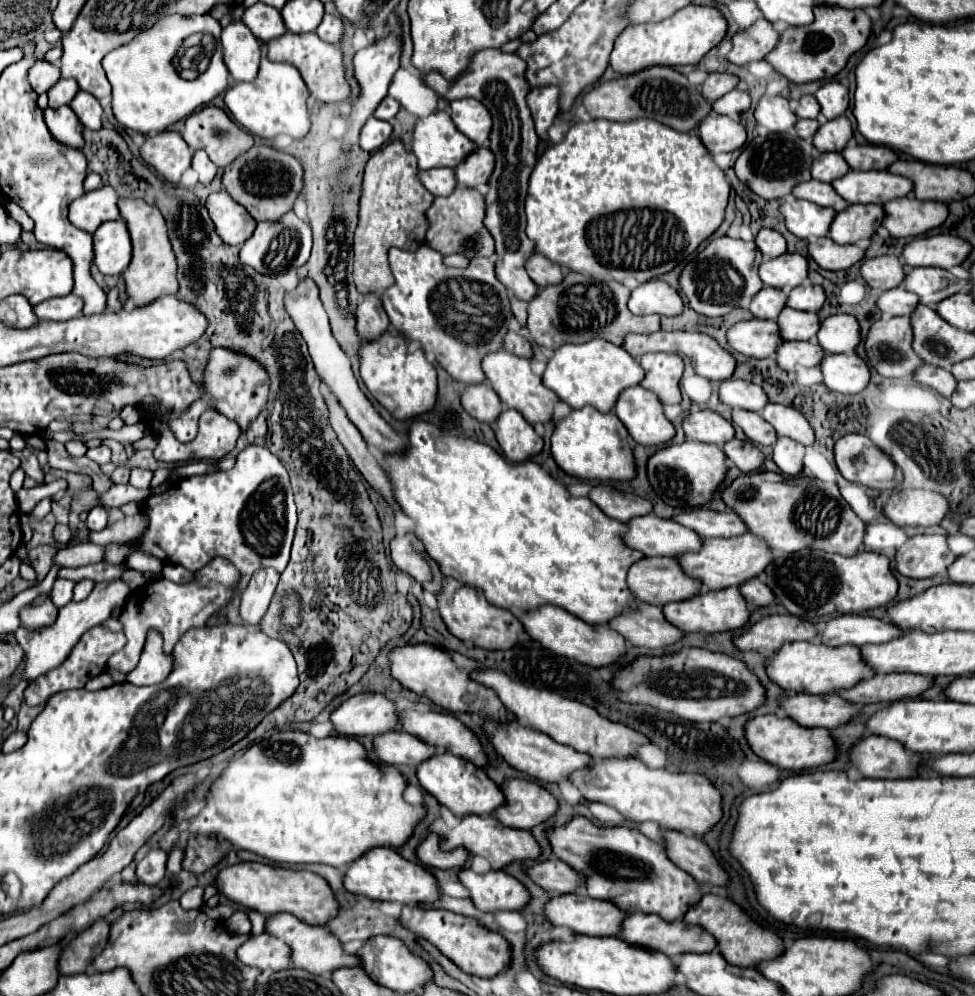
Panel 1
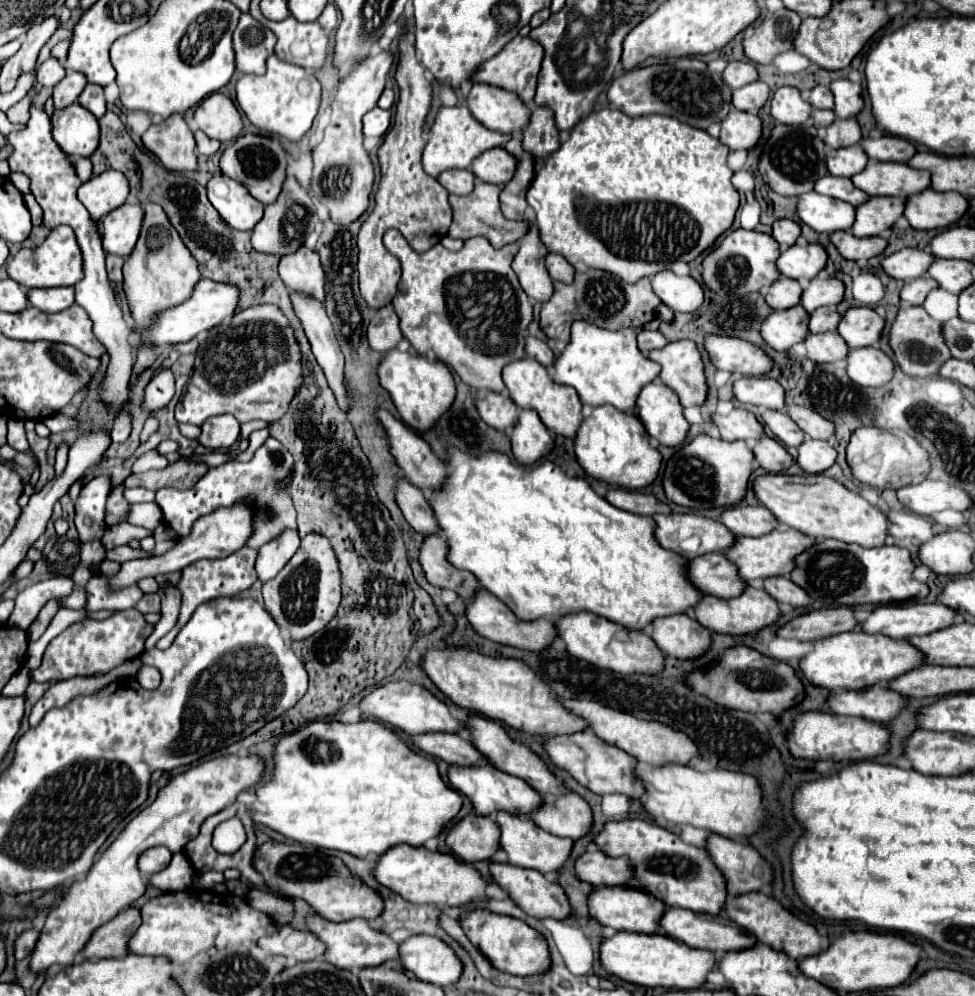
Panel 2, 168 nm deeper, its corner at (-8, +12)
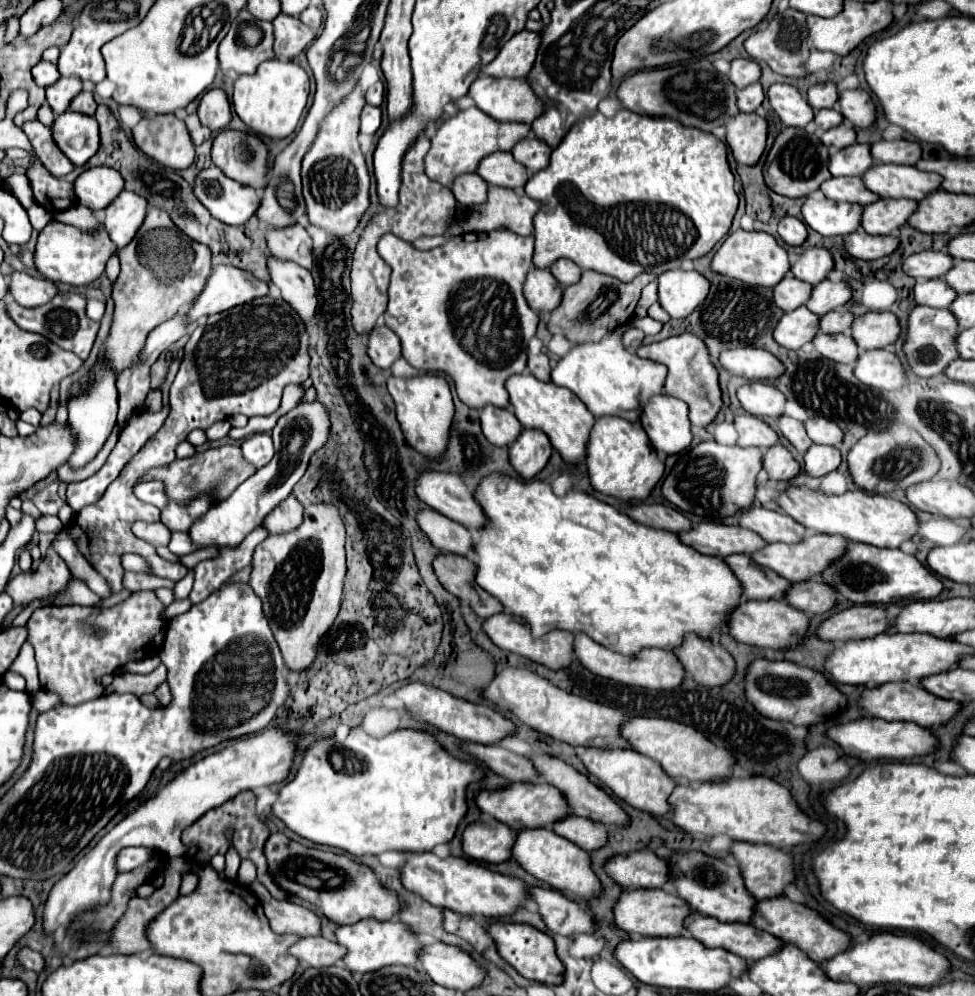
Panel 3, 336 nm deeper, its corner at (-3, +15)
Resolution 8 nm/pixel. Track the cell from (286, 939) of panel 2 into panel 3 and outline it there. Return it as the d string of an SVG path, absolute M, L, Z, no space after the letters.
M307 936L307 938L299 938L289 948L289 954L305 962L307 966L317 968L317 966L335 964L337 960L341 960L341 956L345 954L345 948L341 948L341 944L337 942L325 940L323 936Z

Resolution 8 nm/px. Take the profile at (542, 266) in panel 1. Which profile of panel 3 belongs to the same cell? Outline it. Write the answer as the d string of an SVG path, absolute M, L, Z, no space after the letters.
M563 258L563 260L557 260L555 264L549 266L551 274L557 278L557 282L561 286L569 286L569 284L575 284L579 278L581 278L581 268L577 264L573 264L571 260Z

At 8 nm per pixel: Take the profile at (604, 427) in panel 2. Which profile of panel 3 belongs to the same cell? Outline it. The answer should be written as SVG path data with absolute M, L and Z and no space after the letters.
M599 416L589 432L585 464L595 490L623 500L643 500L661 480L665 464L659 460L645 430L639 424L627 422L619 416Z

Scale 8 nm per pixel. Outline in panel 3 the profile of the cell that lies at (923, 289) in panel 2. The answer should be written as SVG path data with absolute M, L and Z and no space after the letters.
M933 278L933 280L917 280L913 286L913 298L917 304L923 306L933 306L933 308L949 308L951 300L957 294L953 288L943 278Z

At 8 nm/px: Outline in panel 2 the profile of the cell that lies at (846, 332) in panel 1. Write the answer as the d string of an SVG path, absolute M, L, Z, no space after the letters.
M852 307L844 313L838 325L838 333L846 339L850 349L874 345L880 341L884 331L884 317L870 307Z

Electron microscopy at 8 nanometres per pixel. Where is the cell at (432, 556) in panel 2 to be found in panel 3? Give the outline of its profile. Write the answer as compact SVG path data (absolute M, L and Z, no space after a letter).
M439 552L433 558L433 570L435 570L441 586L447 592L451 592L453 596L457 596L461 602L469 604L477 616L487 618L487 616L503 610L503 606L491 594L485 594L485 606L481 604L481 594L473 580L471 558L467 560L467 556L461 556L461 554Z

